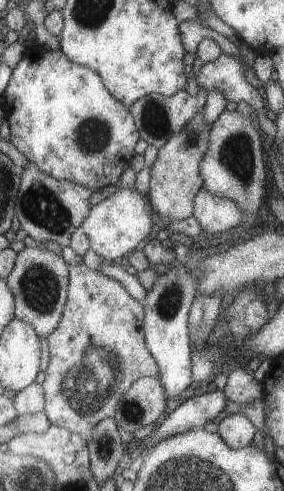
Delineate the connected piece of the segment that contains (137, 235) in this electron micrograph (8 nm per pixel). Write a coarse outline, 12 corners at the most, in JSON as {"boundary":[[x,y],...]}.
{"boundary":[[118,188],[94,204],[82,232],[117,261],[148,236],[146,200]]}

